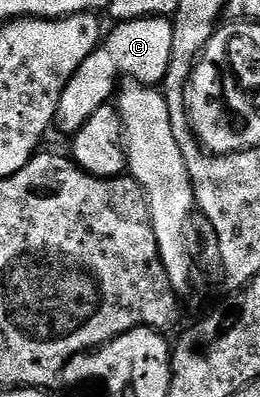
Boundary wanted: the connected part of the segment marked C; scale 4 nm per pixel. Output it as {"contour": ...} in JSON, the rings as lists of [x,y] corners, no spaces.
{"contour":[[[148,17],[147,19],[139,19],[138,21],[123,21],[112,26],[113,30],[108,30],[107,36],[102,40],[101,44],[98,45],[97,50],[95,50],[90,57],[83,59],[83,63],[79,67],[79,71],[75,71],[75,75],[71,75],[71,83],[67,83],[67,87],[63,91],[63,99],[59,99],[59,111],[57,112],[57,120],[55,122],[56,128],[59,130],[62,129],[66,135],[72,135],[83,127],[83,123],[87,123],[87,119],[91,119],[91,115],[95,115],[95,111],[99,111],[99,107],[110,104],[114,100],[115,94],[118,92],[119,84],[117,85],[117,80],[120,79],[121,73],[128,79],[130,82],[147,85],[150,87],[157,87],[162,84],[169,70],[169,64],[171,63],[171,47],[173,46],[173,22],[170,18],[167,17]]]}

